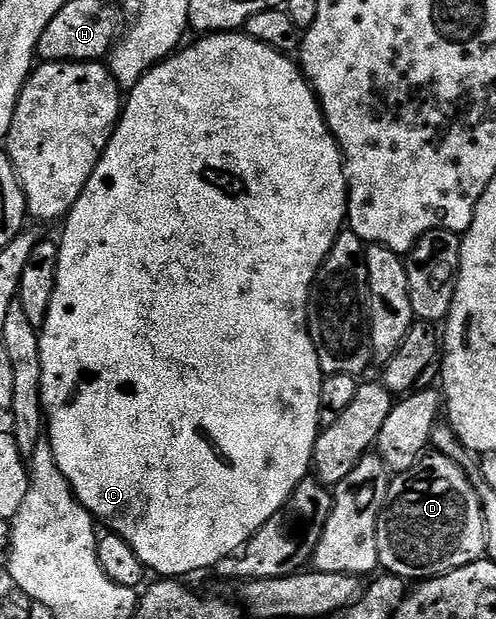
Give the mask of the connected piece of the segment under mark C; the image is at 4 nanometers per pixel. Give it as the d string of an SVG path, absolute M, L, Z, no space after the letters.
M236 30L236 31L234 31L234 32L213 32L213 33L210 33L210 34L207 34L207 35L204 35L204 36L203 36L203 37L202 37L202 38L199 38L199 41L197 41L197 42L196 42L196 44L191 44L191 45L189 45L189 44L190 44L190 43L188 43L188 44L187 44L187 45L186 45L186 46L183 46L183 47L180 47L180 48L179 48L179 49L178 49L178 51L176 51L176 52L175 52L175 53L174 53L174 54L172 54L172 55L170 55L170 56L168 56L168 57L167 57L167 59L165 59L165 60L162 60L162 62L161 62L161 63L160 63L160 64L156 64L156 65L155 65L155 67L154 67L154 68L150 68L150 69L149 69L149 70L148 70L148 71L147 71L147 72L146 72L146 73L145 73L145 75L144 75L144 76L142 76L142 78L140 78L140 79L139 79L139 81L137 81L137 83L136 83L136 84L134 84L134 85L133 85L133 86L132 86L132 87L131 87L131 88L130 88L130 89L129 89L129 95L128 95L128 96L131 96L131 97L129 97L129 98L128 98L128 100L127 100L127 97L126 97L126 100L125 100L125 103L124 103L124 104L123 104L123 105L122 105L122 108L121 108L121 111L120 111L120 113L119 113L119 123L118 123L118 124L116 124L116 125L115 125L115 133L113 133L113 134L112 134L112 135L111 135L111 137L110 137L110 138L109 138L109 142L108 142L108 143L107 143L107 145L106 145L106 146L105 146L105 150L104 150L104 151L103 151L103 153L102 153L102 154L101 154L101 158L100 158L100 159L99 159L99 161L98 161L98 162L97 162L97 166L96 166L96 167L95 167L95 169L94 169L94 170L93 170L93 174L92 174L92 175L91 175L91 177L90 177L90 178L89 178L89 182L85 182L85 190L84 190L84 191L83 191L83 193L82 193L82 194L81 194L81 198L77 198L77 202L76 202L76 203L75 203L75 204L74 204L74 205L73 205L73 206L72 206L72 207L71 207L71 210L70 210L70 212L68 212L68 213L67 213L67 215L66 215L66 217L65 217L65 223L64 223L64 224L63 224L63 225L62 225L62 227L63 227L63 226L64 226L64 228L63 228L63 237L61 237L61 238L60 238L60 237L58 237L58 240L57 240L57 243L58 243L58 245L59 245L59 261L58 261L58 262L57 262L57 282L56 282L56 283L55 283L55 289L54 289L54 290L53 290L53 302L49 302L49 314L48 314L48 315L47 315L47 317L46 317L46 318L45 318L45 322L44 322L44 323L43 323L43 326L42 326L42 328L40 328L40 329L39 329L39 345L40 345L40 346L41 346L41 398L42 398L42 399L43 399L43 402L42 402L42 406L43 406L43 411L44 411L44 413L45 413L45 436L46 436L46 439L47 439L47 440L48 440L48 441L49 441L49 447L51 447L51 449L52 449L52 450L53 450L53 458L57 458L57 466L58 466L58 467L59 467L59 469L60 469L60 470L61 470L61 474L65 474L65 478L66 478L66 479L67 479L67 481L68 481L68 482L69 482L69 486L70 486L70 487L71 487L71 488L72 488L72 489L73 489L73 491L75 491L75 497L76 497L76 498L77 498L77 499L79 499L79 501L80 501L80 502L81 502L81 506L85 506L85 510L86 510L86 511L87 511L87 512L89 512L89 513L91 513L91 515L92 515L92 516L94 516L94 517L95 517L95 519L96 519L96 521L98 521L98 523L99 523L99 524L100 524L100 525L102 525L102 527L103 527L103 524L104 524L104 526L105 526L105 527L104 527L104 529L107 529L107 530L110 530L110 531L112 531L112 532L115 532L115 533L116 533L116 534L117 534L117 535L118 535L118 536L120 536L120 537L121 537L121 538L125 538L125 542L129 542L129 546L133 546L133 551L135 551L135 553L136 553L136 554L137 554L137 558L141 558L141 562L142 562L142 563L143 563L143 565L145 565L145 567L147 567L147 568L148 568L148 569L149 569L149 570L150 570L150 571L151 571L151 572L152 572L152 573L154 573L154 575L155 575L155 576L156 576L156 577L159 577L159 578L188 578L188 577L187 577L187 576L191 576L191 575L193 575L193 574L194 574L194 572L203 572L203 571L205 571L205 570L206 570L206 568L211 568L211 569L214 569L214 568L215 568L215 567L216 567L216 566L217 566L217 565L219 565L219 563L221 563L221 561L223 561L223 559L224 559L224 558L226 558L226 557L227 557L227 556L232 556L232 555L233 555L233 553L235 553L235 552L237 552L237 551L239 551L239 549L240 549L240 548L242 548L242 547L243 547L243 545L245 545L245 544L247 544L247 543L248 543L248 542L249 542L249 538L253 538L253 534L254 534L254 533L255 533L255 532L256 532L256 531L257 531L257 530L261 530L261 526L265 526L265 522L269 522L269 518L273 518L273 514L277 514L277 513L278 513L278 512L282 512L282 511L284 511L284 509L286 509L286 506L287 506L287 500L288 500L288 499L289 499L289 498L290 498L290 497L291 497L291 495L292 495L292 494L293 494L293 490L297 490L297 486L298 486L298 485L299 485L299 484L300 484L300 482L301 482L301 481L303 481L303 480L306 480L306 479L308 479L308 476L309 476L309 473L310 473L310 472L311 472L311 471L312 471L312 468L313 468L313 465L312 465L312 463L311 463L311 459L312 459L312 458L313 458L313 450L314 450L314 449L315 449L315 443L316 443L316 442L317 442L317 438L318 438L318 437L319 437L319 433L320 433L320 431L321 431L321 429L320 429L320 426L319 426L319 415L320 415L320 414L321 414L321 386L322 386L322 385L323 385L323 381L324 381L324 379L325 379L325 377L324 377L324 375L323 375L323 371L322 371L322 370L321 370L321 366L320 366L320 365L319 365L319 359L318 359L318 358L317 358L317 350L316 350L316 349L315 349L315 347L314 347L314 346L313 346L313 338L312 338L312 337L311 337L311 332L310 332L310 330L309 330L309 329L307 329L307 307L309 307L309 306L310 306L310 304L311 304L311 290L312 290L312 288L314 288L314 286L315 286L315 279L316 279L316 278L317 278L317 274L318 274L318 273L319 273L319 267L320 267L320 266L321 266L321 265L323 265L323 263L324 263L324 262L325 262L325 258L326 258L326 257L327 257L327 255L328 255L328 254L329 254L329 250L330 250L330 249L331 249L331 247L332 247L332 246L333 246L333 242L334 242L334 241L335 241L335 239L336 239L336 238L338 238L338 237L339 237L339 234L340 234L340 232L342 232L342 231L344 231L344 228L345 228L345 225L346 225L346 224L347 224L347 169L346 169L346 168L344 168L344 166L343 166L343 152L342 152L342 151L341 151L341 149L339 149L339 143L337 143L337 141L336 141L336 140L335 140L335 136L334 136L334 135L333 135L333 133L332 133L332 132L331 132L331 131L330 131L330 130L329 130L329 126L328 126L328 125L327 125L327 118L326 118L326 116L324 116L324 114L323 114L323 108L322 108L322 107L321 107L321 105L320 105L320 104L319 104L319 98L318 98L318 96L316 96L316 94L315 94L315 92L314 92L314 90L313 90L313 89L312 89L312 88L311 88L311 83L310 83L310 82L308 82L308 81L307 81L307 77L306 77L306 76L304 76L304 75L303 75L303 70L302 70L302 68L300 68L300 67L299 67L299 65L298 65L298 63L296 63L296 61L295 61L295 60L294 60L294 59L292 59L292 57L291 57L291 56L290 56L290 55L288 55L288 53L285 53L285 52L278 52L278 51L277 51L277 50L273 50L273 49L272 49L272 48L270 48L270 47L269 47L269 46L265 46L265 42L257 42L257 41L256 41L256 40L255 40L255 39L254 39L254 38L253 38L253 37L251 37L251 36L248 36L248 35L247 35L247 33L246 33L246 31L243 31L243 30Z

